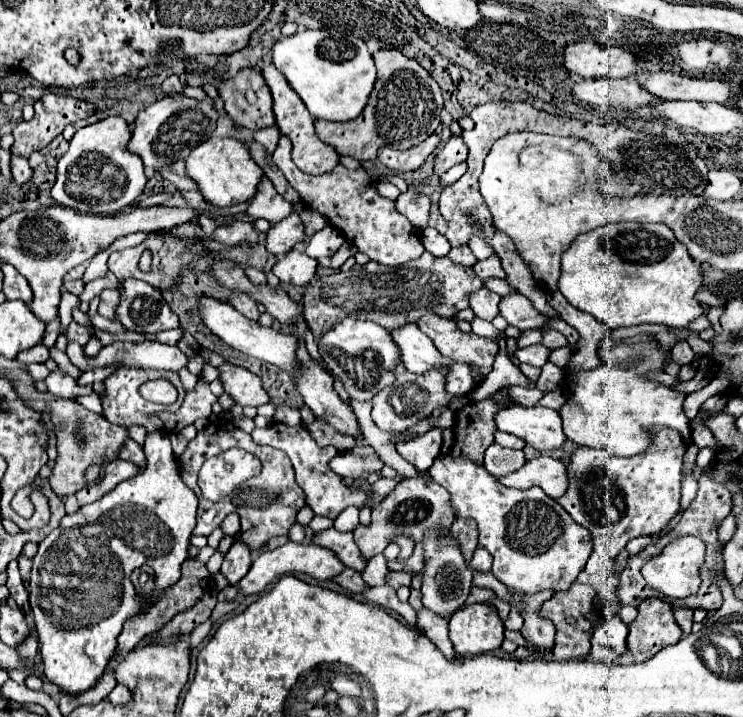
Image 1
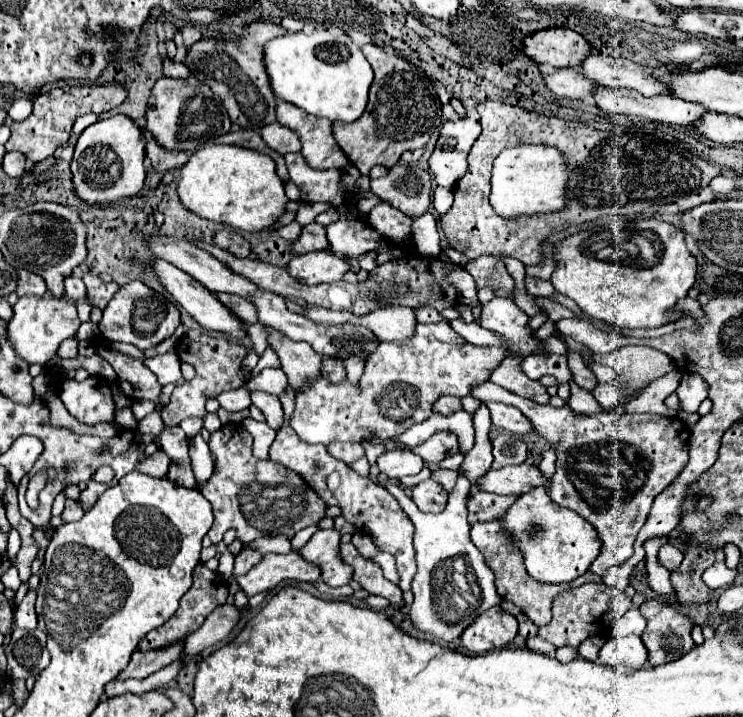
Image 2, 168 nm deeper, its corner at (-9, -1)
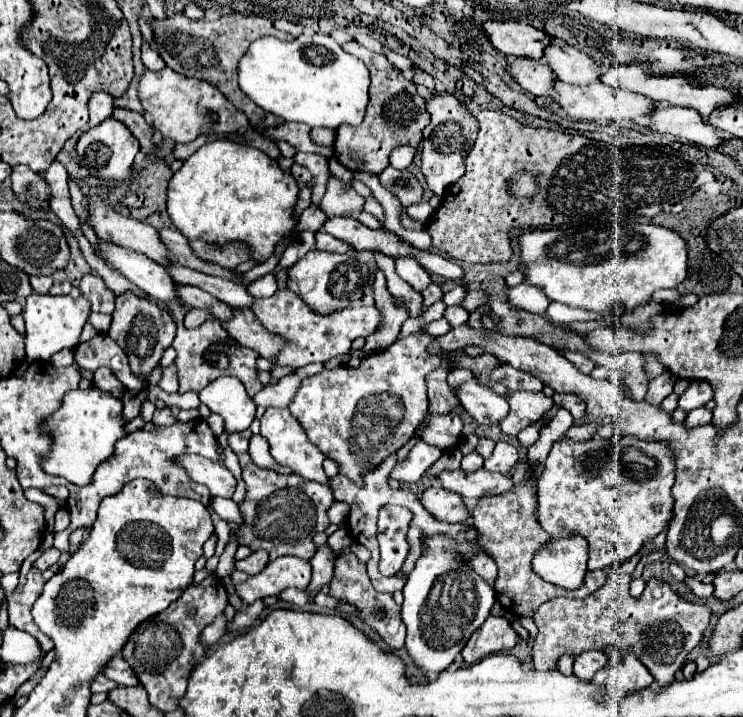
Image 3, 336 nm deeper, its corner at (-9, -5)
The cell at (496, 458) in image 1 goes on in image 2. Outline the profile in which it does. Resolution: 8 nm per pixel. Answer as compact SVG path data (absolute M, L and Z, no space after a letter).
M501 433L493 439L493 469L501 469L505 465L521 465L527 459L527 445L511 433Z

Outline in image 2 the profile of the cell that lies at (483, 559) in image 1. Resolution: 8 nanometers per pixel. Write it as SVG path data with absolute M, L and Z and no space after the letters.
M491 521L491 523L475 523L471 527L471 539L475 543L475 547L485 555L485 563L487 567L495 573L495 587L497 587L497 593L501 595L501 599L509 599L513 601L537 627L545 627L549 625L551 621L551 605L553 605L553 599L571 589L571 587L579 587L584 583L591 583L591 581L601 581L599 577L591 575L589 571L581 577L577 577L575 581L571 583L559 583L559 585L547 585L547 583L537 583L535 579L531 579L527 575L527 571L523 569L523 559L519 557L517 549L511 545L509 537L503 535L503 525L501 521Z

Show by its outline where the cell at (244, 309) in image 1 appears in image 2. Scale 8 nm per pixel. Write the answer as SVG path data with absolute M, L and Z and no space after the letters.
M215 293L217 299L227 305L239 319L243 319L247 325L253 325L257 323L257 307L249 301L249 299L243 299L239 295L231 295L231 293Z

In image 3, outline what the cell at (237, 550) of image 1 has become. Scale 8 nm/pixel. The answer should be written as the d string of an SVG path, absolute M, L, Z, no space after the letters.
M255 551L251 557L237 561L237 569L245 571L247 575L257 575L269 563L269 555L265 551Z

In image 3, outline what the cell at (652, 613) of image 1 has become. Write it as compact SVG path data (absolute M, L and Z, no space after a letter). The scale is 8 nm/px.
M613 571L605 585L583 601L557 597L543 603L533 613L533 621L539 629L531 651L535 669L555 671L561 655L577 657L583 651L607 651L607 647L613 645L621 655L629 649L651 671L655 687L669 685L685 663L689 651L703 639L711 611L709 607L687 603L669 587L667 581L655 577L645 583L645 591L639 597L631 597L631 580L631 575Z

